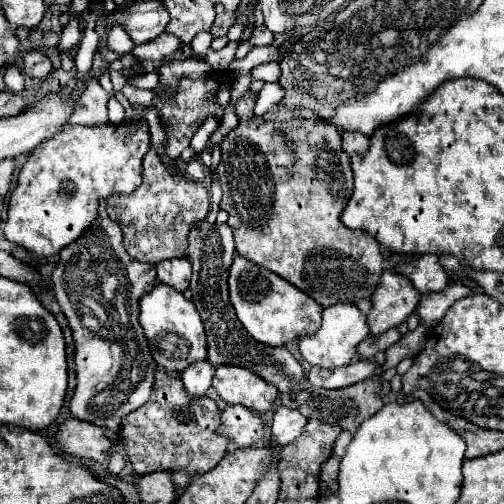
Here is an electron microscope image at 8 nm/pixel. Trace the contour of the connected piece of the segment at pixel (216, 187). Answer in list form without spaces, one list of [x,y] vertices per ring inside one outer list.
[[[214,171],[212,174],[212,181],[209,189],[210,201],[211,201],[211,210],[207,215],[207,221],[214,223],[216,221],[217,214],[220,210],[219,202],[222,197],[222,188],[220,184],[220,179],[218,178],[217,173]]]

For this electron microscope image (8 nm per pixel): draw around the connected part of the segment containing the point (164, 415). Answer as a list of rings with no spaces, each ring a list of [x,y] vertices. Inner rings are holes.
[[[156,370],[152,398],[138,410],[124,416],[124,422],[120,426],[120,436],[134,472],[150,474],[158,470],[168,470],[176,486],[176,498],[180,498],[184,490],[182,472],[188,476],[204,474],[224,458],[230,440],[216,432],[218,426],[220,426],[220,408],[212,398],[190,396],[184,390],[178,376]]]

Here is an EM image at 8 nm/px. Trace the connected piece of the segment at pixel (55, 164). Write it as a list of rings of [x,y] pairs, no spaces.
[[[124,86],[122,94],[132,106],[130,124],[120,122],[64,128],[56,138],[48,138],[48,142],[36,146],[28,156],[8,204],[4,234],[10,242],[38,256],[56,256],[64,246],[76,242],[76,238],[92,226],[100,198],[130,194],[140,186],[142,160],[150,148],[144,110],[152,106],[154,96],[152,90],[140,90],[134,86]]]

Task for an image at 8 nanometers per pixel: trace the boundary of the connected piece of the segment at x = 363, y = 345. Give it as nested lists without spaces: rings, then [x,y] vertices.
[[[392,328],[380,336],[368,336],[364,342],[360,342],[360,346],[356,346],[356,352],[364,360],[372,360],[376,352],[384,352],[388,346],[392,346],[398,340],[400,340],[400,332]]]

